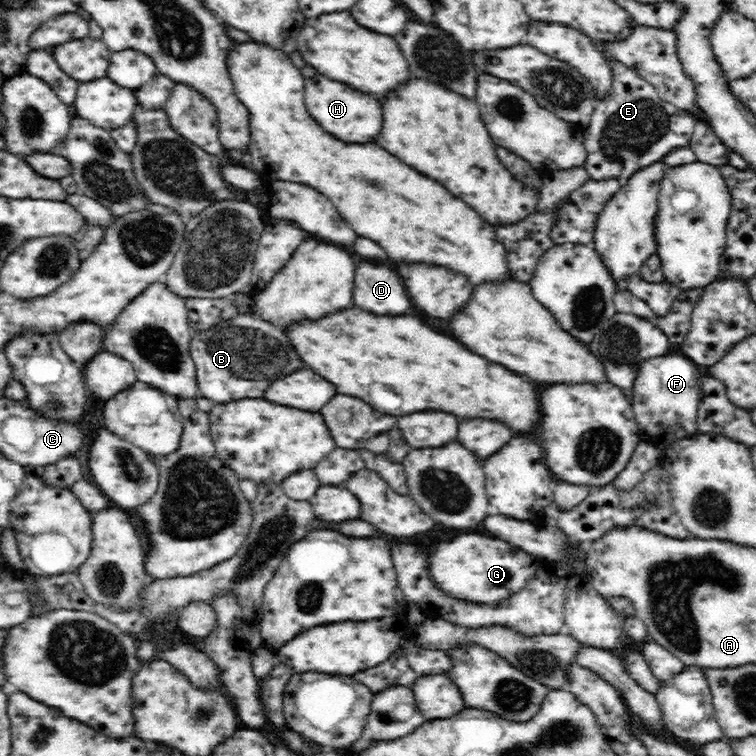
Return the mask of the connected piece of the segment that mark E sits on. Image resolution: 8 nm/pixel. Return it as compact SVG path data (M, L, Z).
M602 50L605 61L611 70L610 86L605 90L604 96L596 104L596 111L586 128L581 129L582 143L585 150L583 166L589 175L589 180L617 180L621 185L640 168L660 160L674 147L689 144L696 119L682 110L676 109L672 104L660 100L652 84L634 72L627 64L616 59L612 51Z

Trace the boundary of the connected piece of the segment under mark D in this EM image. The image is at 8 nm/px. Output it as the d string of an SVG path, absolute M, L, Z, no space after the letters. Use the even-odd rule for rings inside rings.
M360 264L354 304L370 312L390 316L406 314L412 310L412 300L398 272L372 264Z

